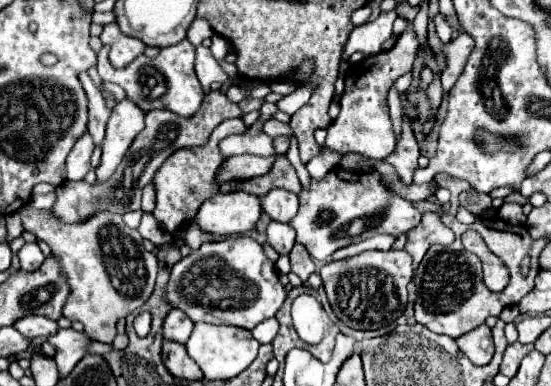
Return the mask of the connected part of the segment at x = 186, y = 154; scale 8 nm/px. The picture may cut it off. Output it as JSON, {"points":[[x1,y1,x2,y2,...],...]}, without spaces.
{"points":[[241,118,225,120,213,130,213,144,211,142,203,144,203,148,181,148,179,152,173,152,163,162,163,166,159,168,159,172,153,178,155,190,157,190,157,206,155,206,153,214,163,230,175,232,183,224,187,224,195,216,197,208,219,190,215,184,215,172,217,172,219,164,223,162,223,156,221,156,217,144,221,138,225,138,229,134,241,134,245,130,247,130,247,126,243,124]]}

